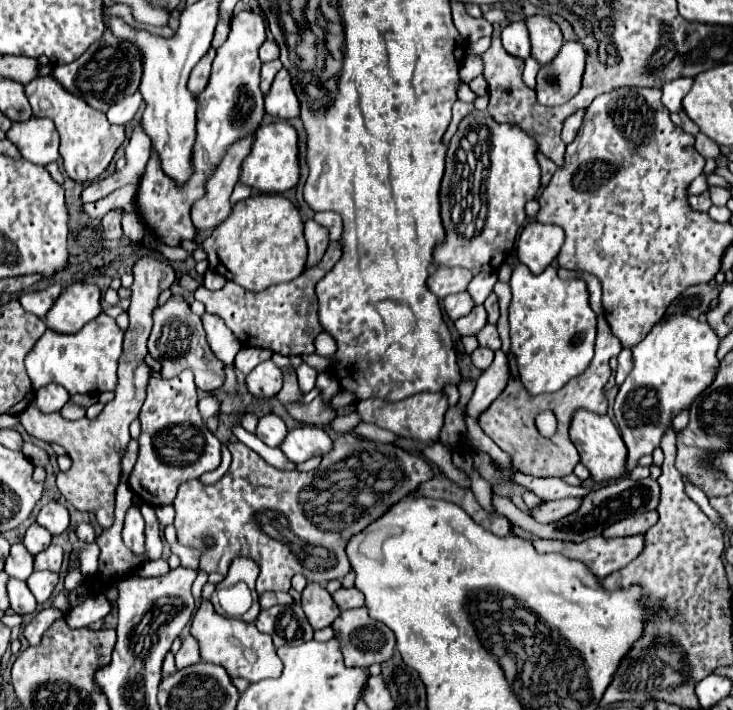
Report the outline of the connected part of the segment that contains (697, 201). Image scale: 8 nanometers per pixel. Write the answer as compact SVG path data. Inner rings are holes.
M704 191L700 195L690 195L690 207L698 209L698 211L708 211L712 207L712 201L710 201L708 191Z

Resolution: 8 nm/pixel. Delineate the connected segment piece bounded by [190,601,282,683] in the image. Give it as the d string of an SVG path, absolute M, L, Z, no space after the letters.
M202 601L200 609L196 611L196 615L192 619L190 633L200 643L202 661L222 665L232 679L244 677L246 681L256 683L256 681L270 679L270 677L276 679L282 673L282 661L276 655L272 637L260 633L254 623L244 623L240 619L230 619L230 617L218 615L210 601Z

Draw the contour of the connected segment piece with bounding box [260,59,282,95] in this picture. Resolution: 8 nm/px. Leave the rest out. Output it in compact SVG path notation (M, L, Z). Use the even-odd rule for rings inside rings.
M276 59L276 61L270 61L270 63L262 63L262 83L260 83L260 89L262 93L266 95L270 91L270 85L272 85L272 79L274 75L282 69L282 63Z

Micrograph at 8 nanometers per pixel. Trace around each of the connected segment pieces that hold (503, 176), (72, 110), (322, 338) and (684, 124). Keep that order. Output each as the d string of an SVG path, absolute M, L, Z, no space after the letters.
M472 111L464 117L446 151L446 171L440 185L440 217L446 241L434 249L434 263L444 267L466 267L474 275L480 271L496 271L514 247L514 239L526 221L524 205L534 199L540 189L540 165L536 161L538 145L518 125L498 123L486 111Z
M40 77L26 85L26 97L32 105L36 117L48 117L56 123L60 133L60 155L64 159L64 169L70 179L78 183L98 179L110 165L116 149L124 143L124 125L112 125L102 111L92 109L80 97L68 93L54 77Z
M320 333L316 337L316 353L330 359L336 353L336 341L328 333Z
M678 111L678 113L670 113L670 119L678 125L678 127L682 127L686 133L690 133L690 135L696 135L698 133L698 129L696 129L696 125L690 121L690 117L684 113L684 111Z

